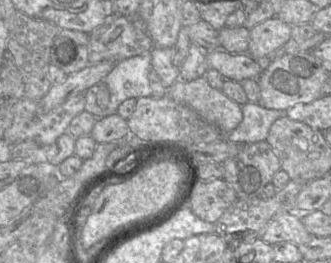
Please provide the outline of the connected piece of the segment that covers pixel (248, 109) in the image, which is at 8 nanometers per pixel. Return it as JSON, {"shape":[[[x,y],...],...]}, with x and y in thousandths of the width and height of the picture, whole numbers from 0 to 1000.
{"shape":[[[743,392],[731,411],[734,452],[704,498],[677,510],[680,525],[710,548],[764,548],[801,536],[819,475],[852,445],[864,422],[807,414],[782,395]]]}

